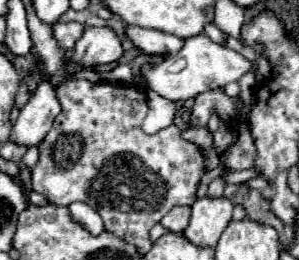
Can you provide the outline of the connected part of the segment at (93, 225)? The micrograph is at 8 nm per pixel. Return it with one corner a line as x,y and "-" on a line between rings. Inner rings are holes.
73,202
69,204
69,212
73,214
73,218
77,218
77,222
81,222
91,234
101,234
103,230
103,220
97,214
97,210
93,210
89,204
85,202

